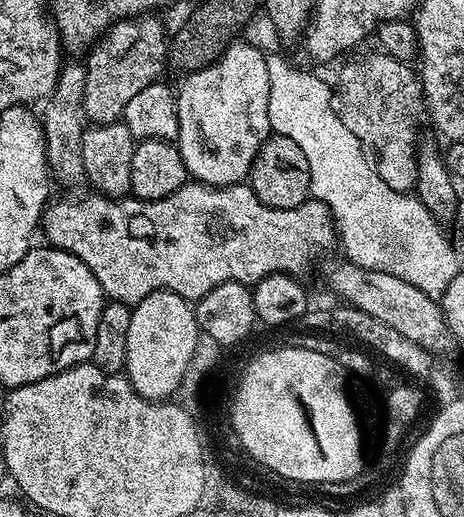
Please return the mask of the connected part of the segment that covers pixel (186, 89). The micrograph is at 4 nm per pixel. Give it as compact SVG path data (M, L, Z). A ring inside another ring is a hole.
M233 41L215 63L209 63L208 66L197 71L187 72L183 76L184 84L178 87L176 91L176 104L178 105L178 137L174 140L182 153L182 161L186 165L189 176L197 183L205 183L211 187L229 187L235 183L245 182L249 178L252 165L256 161L256 155L260 152L260 147L268 140L272 131L270 117L268 116L268 106L270 105L270 73L266 69L265 52L260 52L252 43L240 43Z

